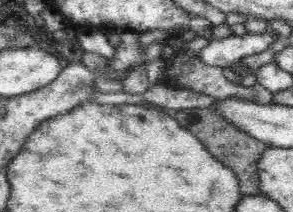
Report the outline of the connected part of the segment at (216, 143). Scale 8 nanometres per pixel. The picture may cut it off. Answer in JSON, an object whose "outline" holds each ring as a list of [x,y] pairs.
{"outline":[[[215,107],[176,110],[172,114],[181,126],[199,138],[199,141],[211,152],[211,155],[214,155],[227,167],[232,168],[239,177],[239,189],[243,196],[260,194],[258,161],[261,154],[271,147],[269,143],[247,135],[241,127],[231,123]]]}

